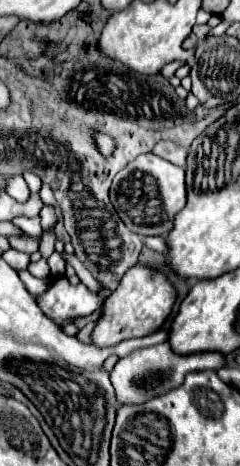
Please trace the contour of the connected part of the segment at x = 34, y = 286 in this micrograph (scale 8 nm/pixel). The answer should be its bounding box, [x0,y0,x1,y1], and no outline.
[18,270,50,297]

